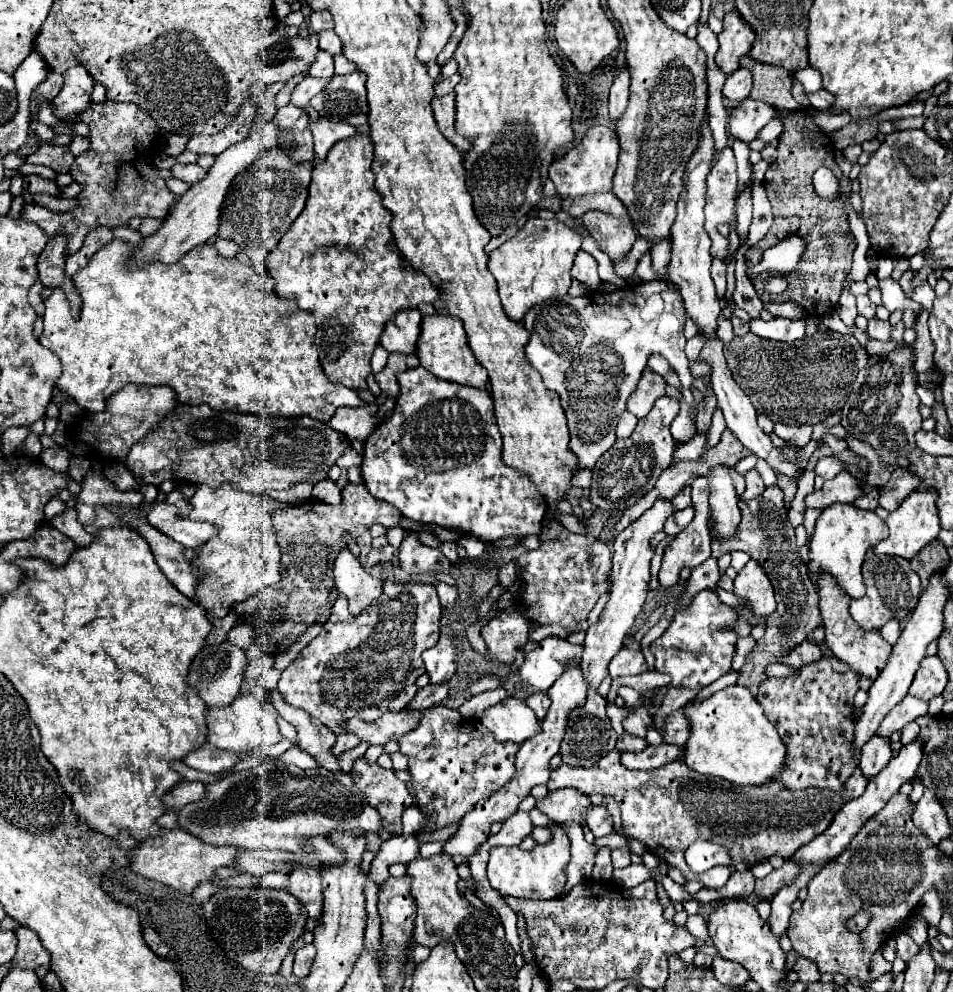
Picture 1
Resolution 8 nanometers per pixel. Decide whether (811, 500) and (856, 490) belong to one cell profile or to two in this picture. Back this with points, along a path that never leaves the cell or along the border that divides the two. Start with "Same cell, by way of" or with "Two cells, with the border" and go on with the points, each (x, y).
Same cell, by way of (830, 495)

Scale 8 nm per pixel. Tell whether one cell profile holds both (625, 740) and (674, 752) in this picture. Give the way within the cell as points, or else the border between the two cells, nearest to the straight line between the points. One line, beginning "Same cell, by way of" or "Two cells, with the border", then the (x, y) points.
Two cells, with the border (621, 754), (628, 751), (644, 751), (644, 749), (649, 745)

